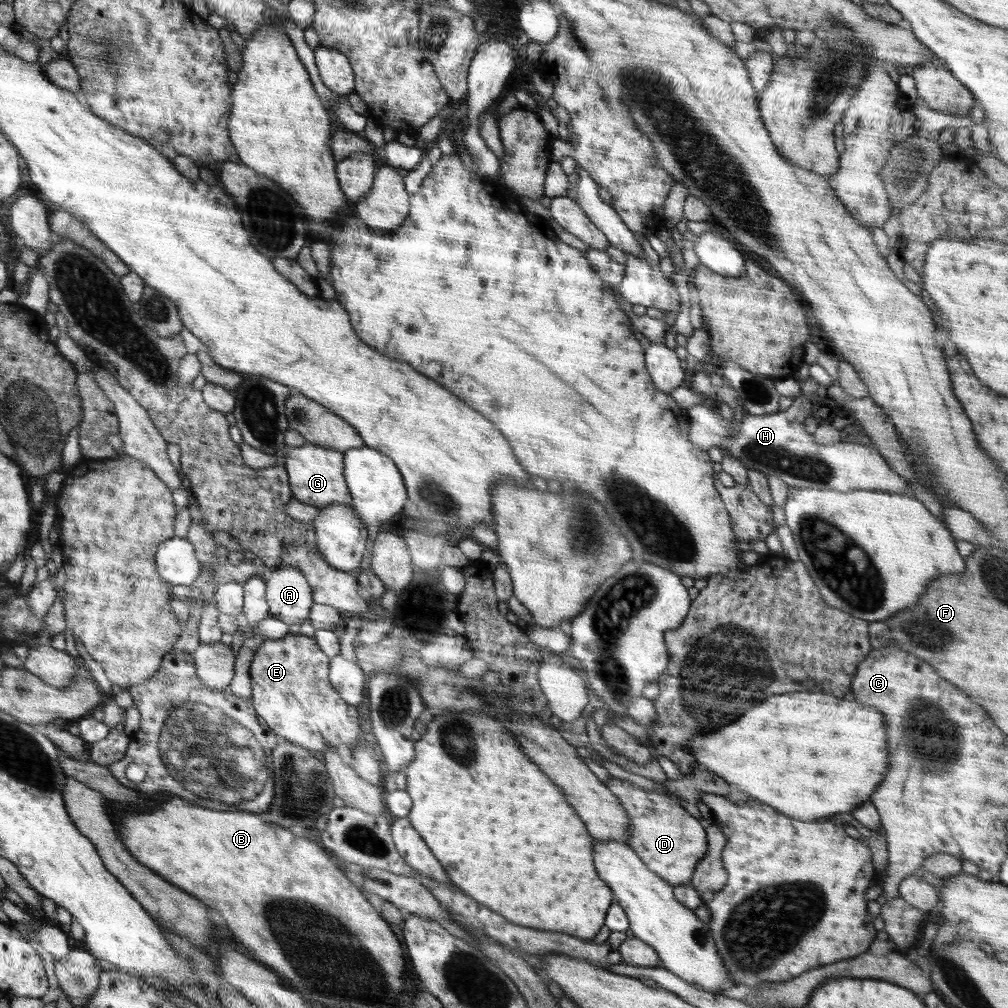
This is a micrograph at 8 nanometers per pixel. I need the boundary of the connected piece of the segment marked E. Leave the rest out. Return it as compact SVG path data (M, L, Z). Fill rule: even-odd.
M289 634L276 640L266 639L256 648L256 654L250 664L251 701L255 711L264 718L274 735L299 744L312 754L316 751L324 754L330 747L347 752L362 745L358 706L352 706L340 698L338 691L329 681L329 666L329 660L324 652L320 651L316 639L300 634Z

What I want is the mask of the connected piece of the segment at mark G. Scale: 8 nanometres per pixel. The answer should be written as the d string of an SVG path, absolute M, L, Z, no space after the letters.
M305 443L301 447L289 448L283 466L287 470L294 499L319 509L329 504L345 504L353 507L353 498L343 475L344 453L342 451Z

